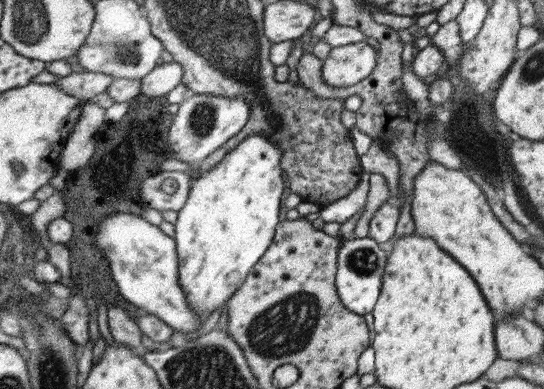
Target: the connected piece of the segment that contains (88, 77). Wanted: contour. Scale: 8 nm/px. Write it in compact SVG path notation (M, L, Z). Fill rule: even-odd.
M82 72L68 73L66 76L58 77L58 80L53 82L62 92L81 98L86 101L92 98L95 94L100 94L114 80L109 74L101 72Z

